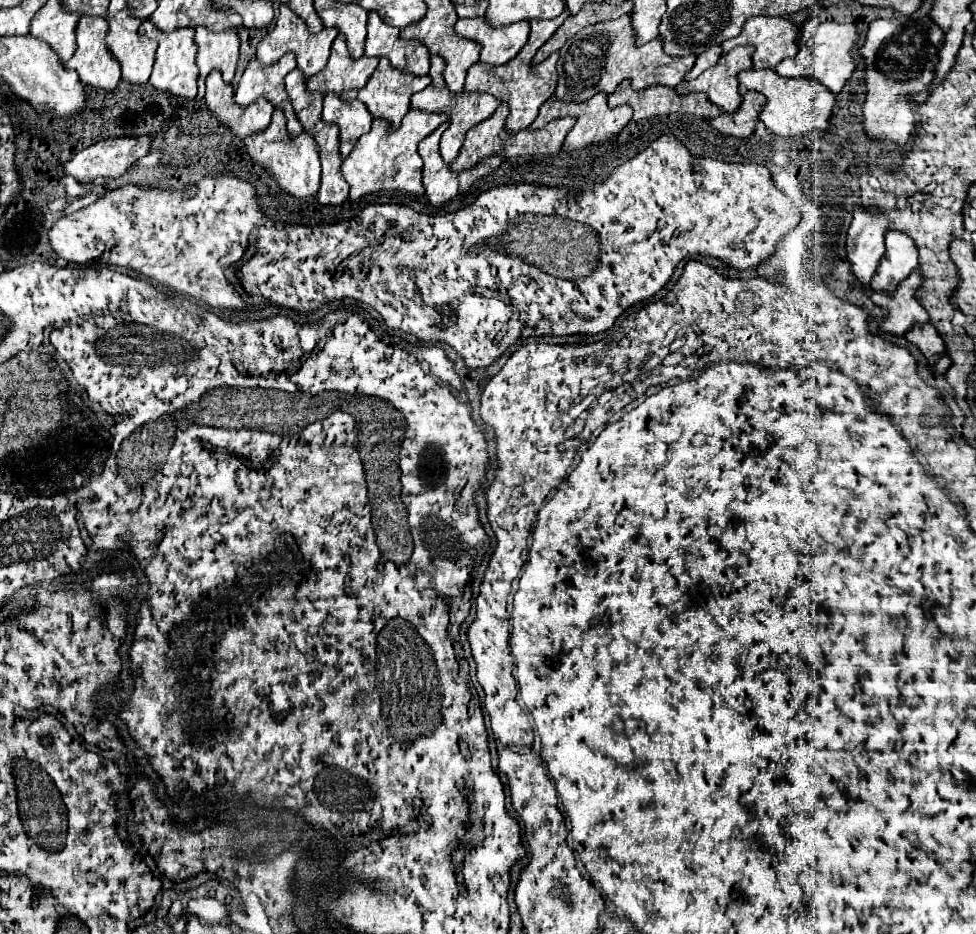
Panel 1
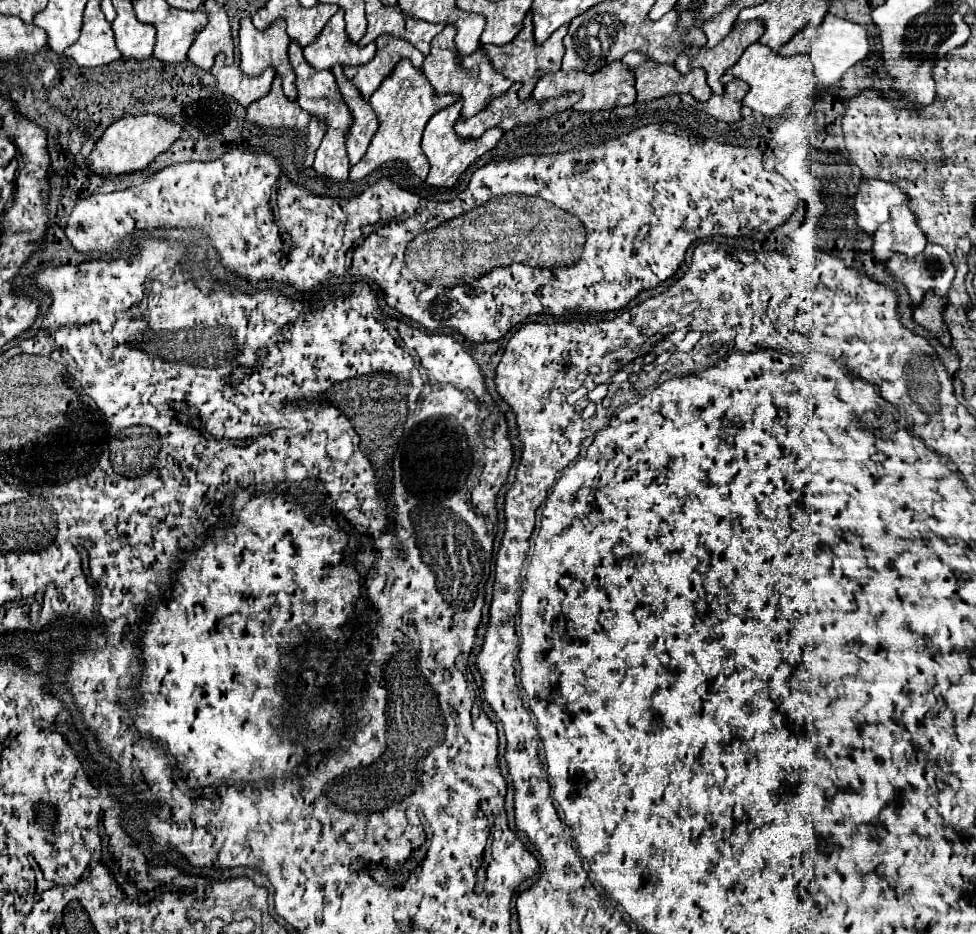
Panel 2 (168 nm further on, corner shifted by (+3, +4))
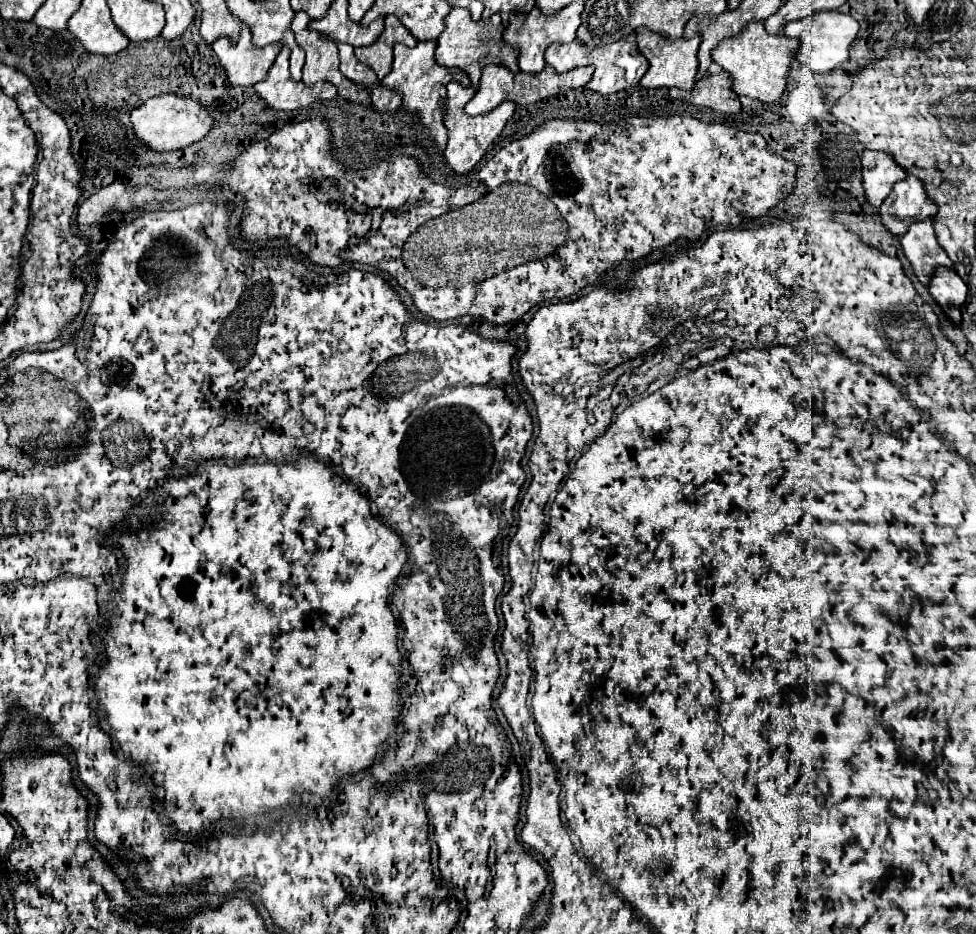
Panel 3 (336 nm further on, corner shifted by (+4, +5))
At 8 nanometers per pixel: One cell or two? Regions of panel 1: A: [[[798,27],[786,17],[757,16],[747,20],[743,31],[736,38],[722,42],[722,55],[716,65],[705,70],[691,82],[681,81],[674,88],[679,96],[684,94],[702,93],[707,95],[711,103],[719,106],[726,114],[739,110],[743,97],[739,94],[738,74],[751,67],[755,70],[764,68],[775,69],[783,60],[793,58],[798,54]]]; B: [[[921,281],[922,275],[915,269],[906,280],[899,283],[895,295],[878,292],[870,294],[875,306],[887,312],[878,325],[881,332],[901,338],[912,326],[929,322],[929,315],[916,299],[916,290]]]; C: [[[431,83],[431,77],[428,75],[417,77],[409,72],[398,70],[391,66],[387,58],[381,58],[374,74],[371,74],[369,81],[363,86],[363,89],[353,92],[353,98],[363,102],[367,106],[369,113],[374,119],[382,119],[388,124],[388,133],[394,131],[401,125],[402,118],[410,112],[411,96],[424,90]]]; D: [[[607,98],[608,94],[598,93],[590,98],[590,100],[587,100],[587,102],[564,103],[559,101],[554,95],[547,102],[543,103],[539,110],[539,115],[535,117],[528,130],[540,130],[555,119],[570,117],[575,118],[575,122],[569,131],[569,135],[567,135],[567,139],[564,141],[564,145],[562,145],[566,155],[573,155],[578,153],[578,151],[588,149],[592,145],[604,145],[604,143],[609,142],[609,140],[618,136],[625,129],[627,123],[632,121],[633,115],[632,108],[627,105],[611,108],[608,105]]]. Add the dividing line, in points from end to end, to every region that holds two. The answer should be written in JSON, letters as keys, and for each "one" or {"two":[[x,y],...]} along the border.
{"A":{"two":[[722,55],[735,46],[750,45],[753,48],[751,53],[752,66]]},"B":"one","C":"one","D":"one"}

